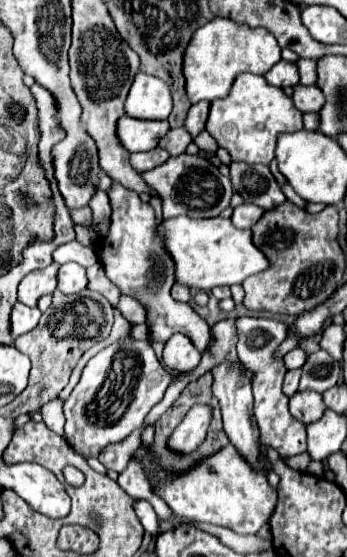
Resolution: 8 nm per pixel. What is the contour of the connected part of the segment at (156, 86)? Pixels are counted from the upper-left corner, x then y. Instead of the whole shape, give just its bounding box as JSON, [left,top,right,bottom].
[125,72,173,120]

